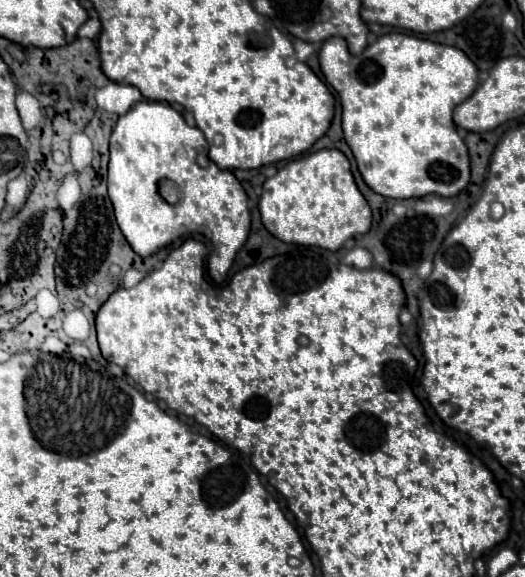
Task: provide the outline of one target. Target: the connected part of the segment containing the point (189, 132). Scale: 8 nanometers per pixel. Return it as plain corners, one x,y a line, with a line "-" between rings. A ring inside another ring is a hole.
143,99
137,105
133,105
125,115
119,117
119,121
111,133
111,143
109,143
111,159
109,159
107,185
109,185
109,197
113,203
121,233
125,235
125,239
129,241
129,245
133,247
133,251
137,255
149,257
149,255
157,253
161,247
167,247
169,241
175,241
189,233
203,233
213,245
209,265
207,265
209,277
221,285
227,279
227,271
229,271
237,251
247,241
249,227
251,227
251,215
249,215
249,207
247,207
247,193
231,171
225,171
225,169
219,171
213,165
209,169
209,167
201,167
197,163
199,153
203,153
205,149
207,149
207,141
199,127
187,125
185,117
179,111
175,111
169,103
-
159,179
171,179
183,189
183,199
177,205
169,205
159,195
159,191
157,191

